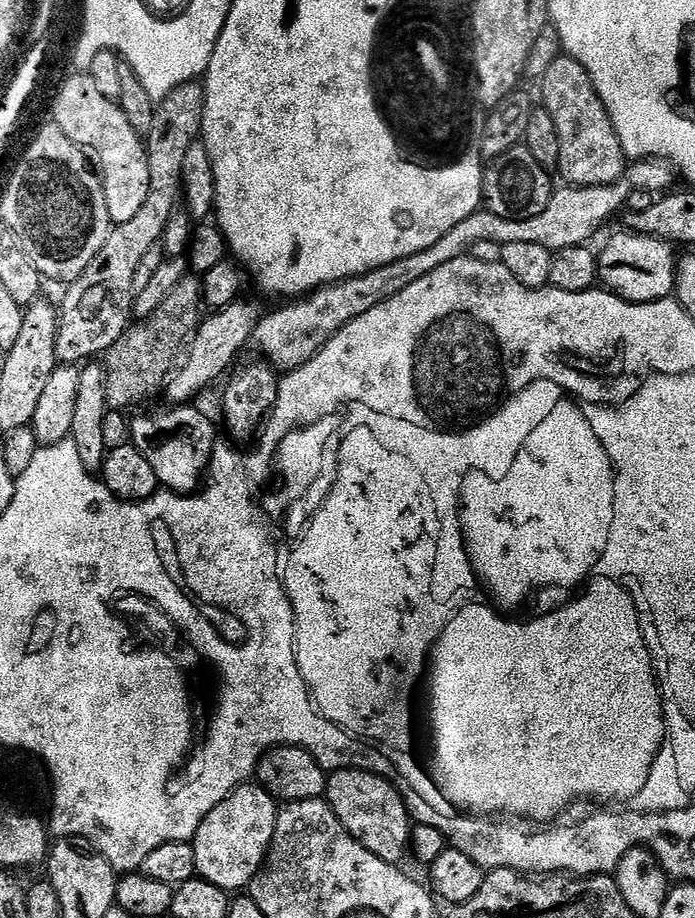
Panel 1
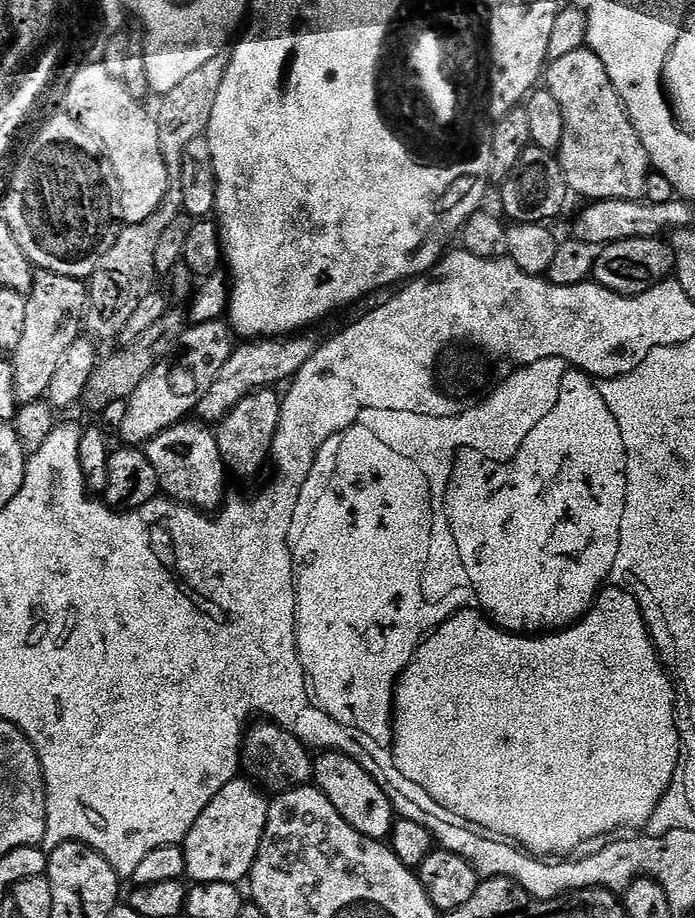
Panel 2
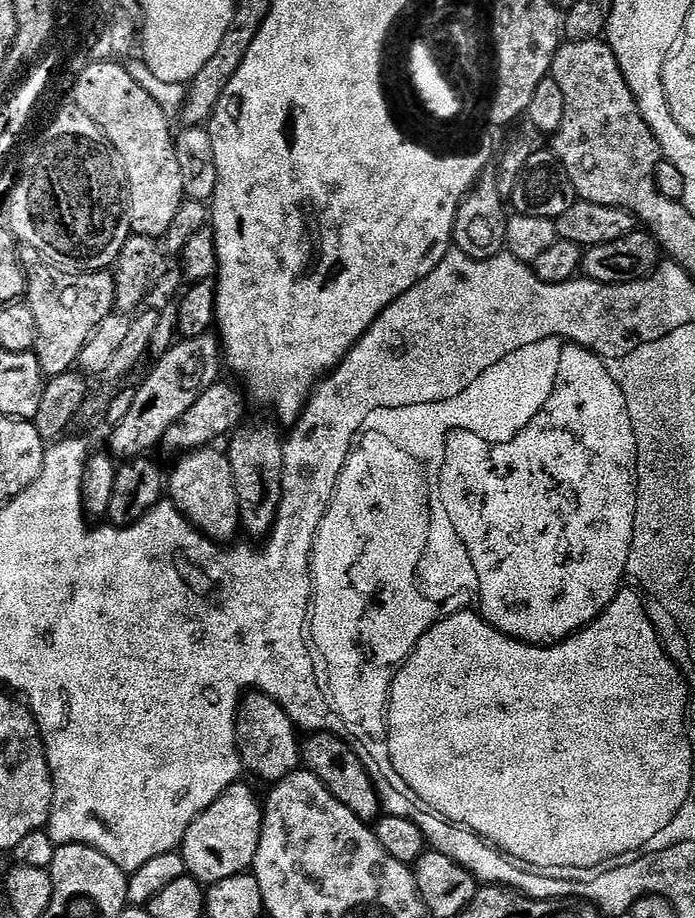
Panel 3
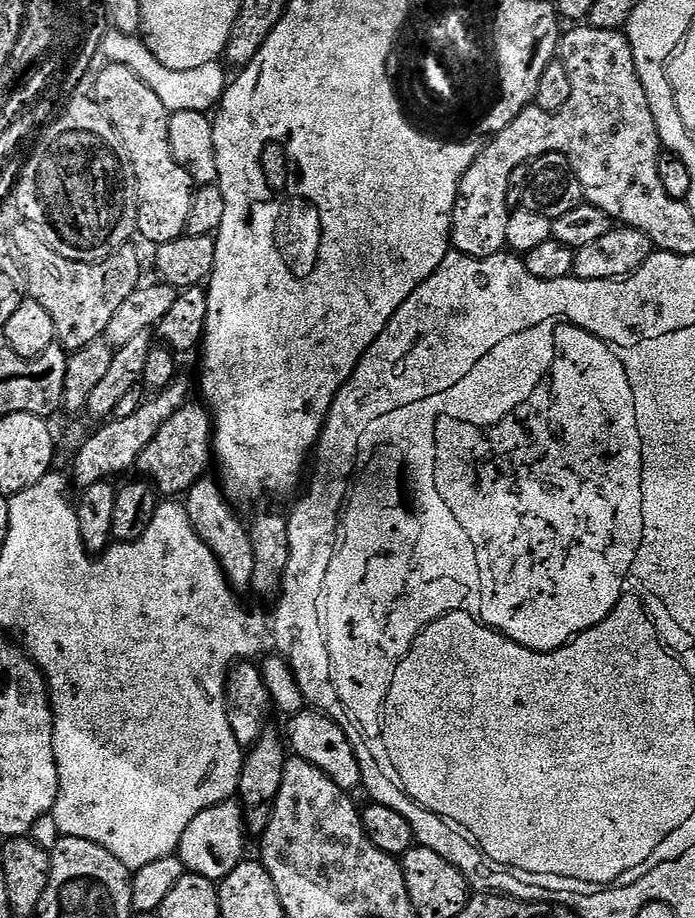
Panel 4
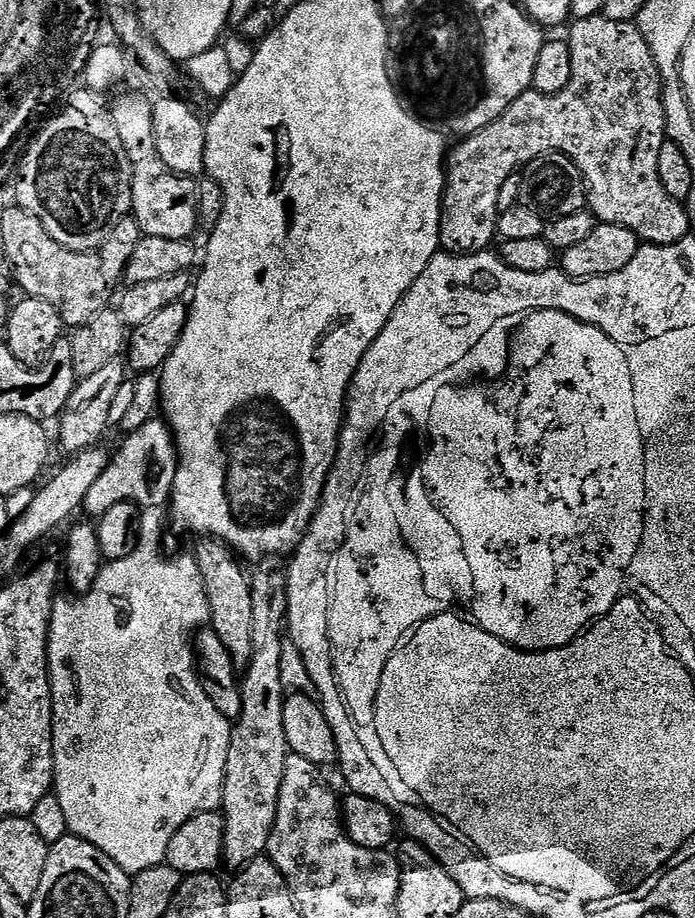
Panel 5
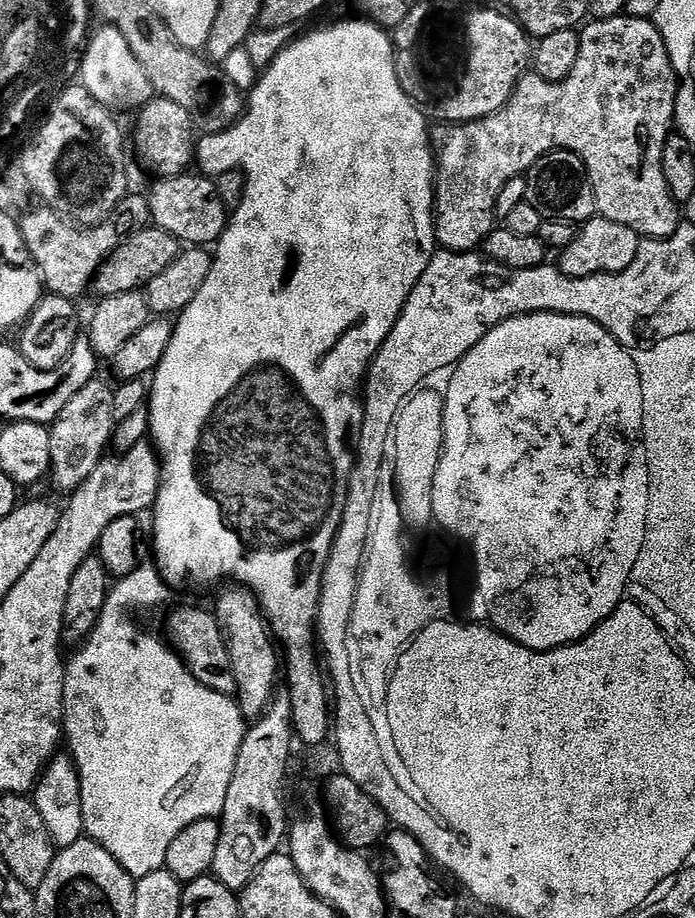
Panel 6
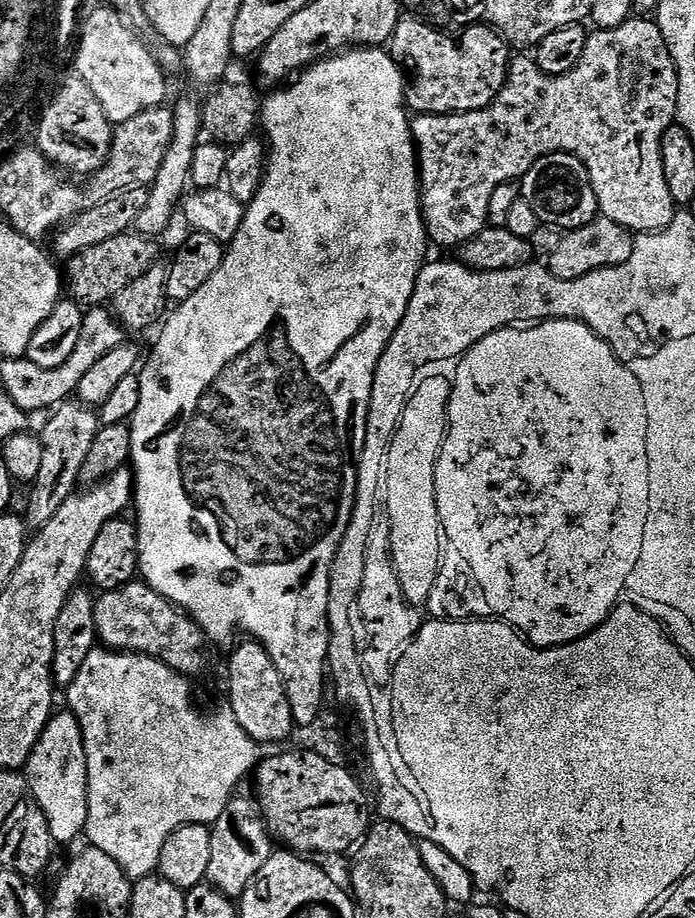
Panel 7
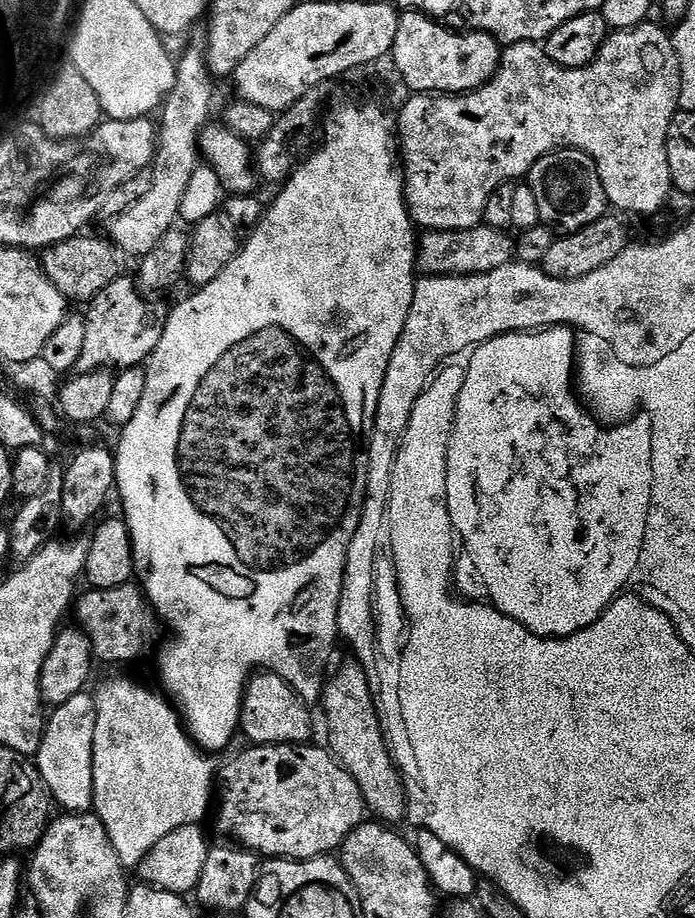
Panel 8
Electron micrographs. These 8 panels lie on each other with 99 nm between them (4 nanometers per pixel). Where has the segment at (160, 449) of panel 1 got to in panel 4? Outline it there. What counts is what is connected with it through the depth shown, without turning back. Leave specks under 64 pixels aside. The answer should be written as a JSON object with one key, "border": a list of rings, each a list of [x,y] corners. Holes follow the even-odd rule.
{"border":[[[200,479],[194,487],[189,488],[182,500],[184,513],[188,515],[190,526],[202,538],[207,548],[215,556],[224,572],[229,587],[235,591],[247,591],[253,580],[254,552],[251,531],[237,518],[233,505],[229,502],[223,489],[212,479]]]}

